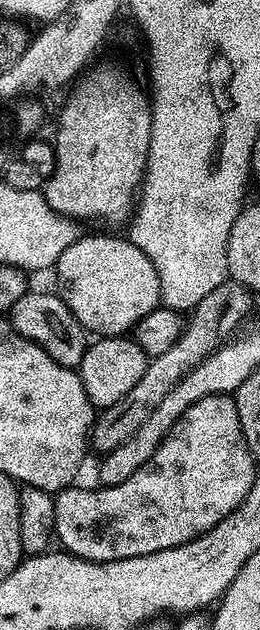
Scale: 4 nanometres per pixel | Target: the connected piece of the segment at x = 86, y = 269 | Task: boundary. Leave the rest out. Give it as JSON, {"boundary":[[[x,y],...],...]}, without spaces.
{"boundary":[[[93,234],[90,238],[85,236],[78,237],[75,244],[59,256],[55,267],[59,293],[63,301],[71,308],[75,320],[84,326],[86,331],[92,332],[97,336],[121,336],[126,332],[132,331],[147,312],[158,309],[162,305],[161,285],[159,276],[151,264],[151,260],[143,251],[136,246],[128,237],[112,238],[109,234]]]}

